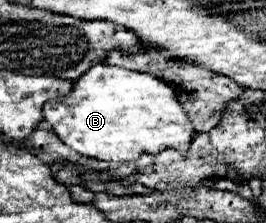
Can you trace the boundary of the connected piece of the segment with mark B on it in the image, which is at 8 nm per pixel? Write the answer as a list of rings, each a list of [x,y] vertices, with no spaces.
[[[97,63],[89,67],[77,81],[73,81],[67,95],[59,97],[61,103],[45,103],[43,119],[51,125],[53,133],[71,149],[85,157],[111,161],[111,163],[125,163],[133,161],[143,153],[159,153],[167,147],[187,151],[189,141],[195,135],[191,121],[187,119],[185,111],[177,103],[175,91],[161,79],[155,79],[147,73],[129,71],[123,67],[111,67],[105,63]]]

